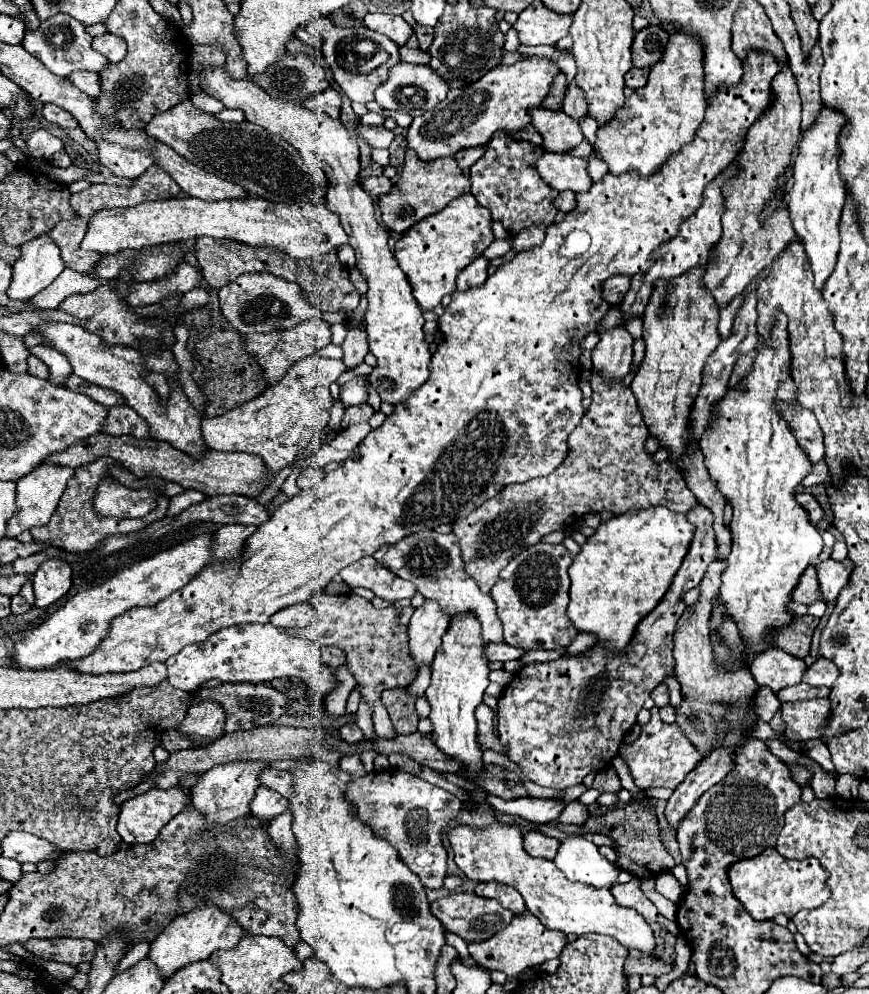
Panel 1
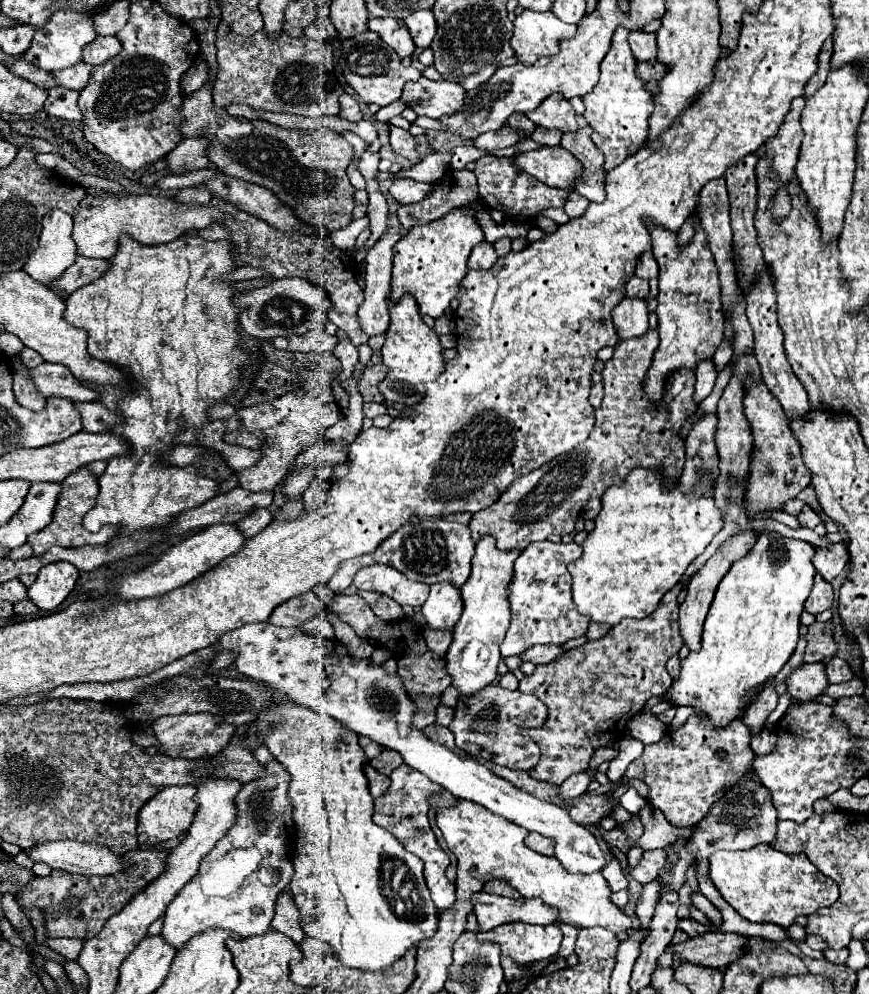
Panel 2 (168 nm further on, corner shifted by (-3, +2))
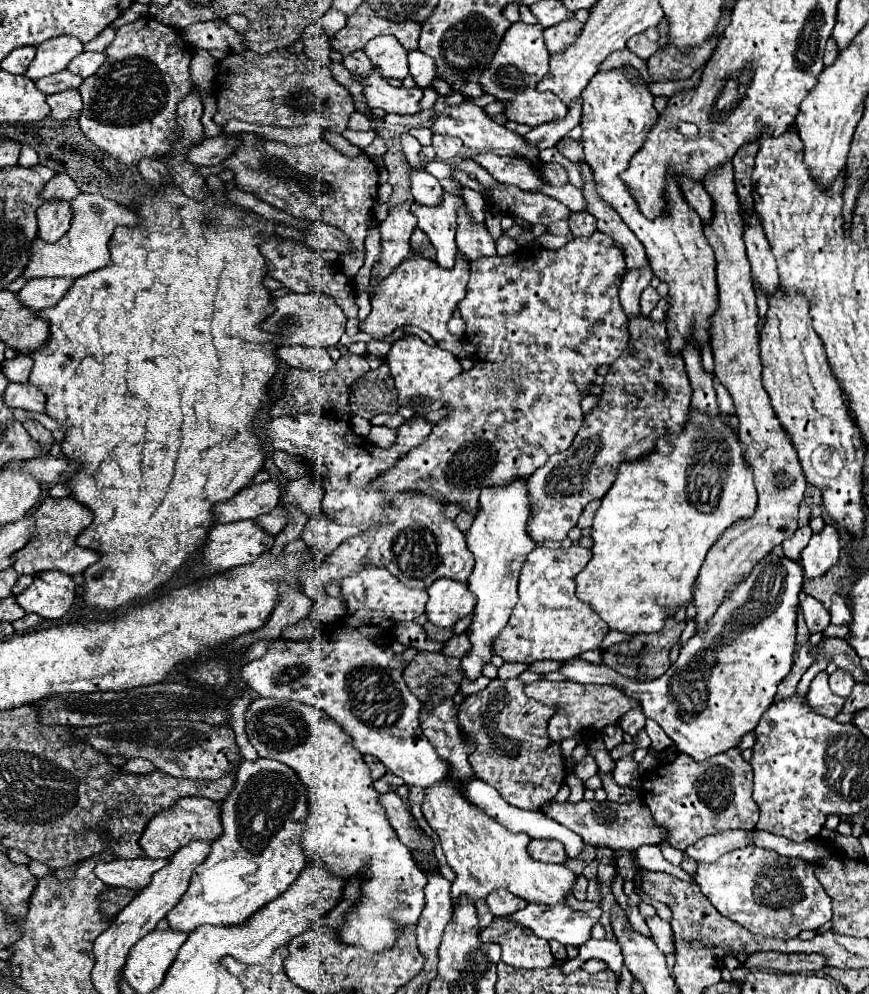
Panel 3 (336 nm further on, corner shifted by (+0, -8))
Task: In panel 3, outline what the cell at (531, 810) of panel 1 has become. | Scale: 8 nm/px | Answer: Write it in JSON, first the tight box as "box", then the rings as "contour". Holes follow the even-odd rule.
{"box":[573,755,597,783],"contour":[[[587,755],[583,761],[579,761],[579,765],[573,769],[573,773],[575,773],[575,777],[581,779],[583,783],[585,783],[589,777],[593,777],[593,775],[597,773],[597,765],[595,765],[593,757]]]}

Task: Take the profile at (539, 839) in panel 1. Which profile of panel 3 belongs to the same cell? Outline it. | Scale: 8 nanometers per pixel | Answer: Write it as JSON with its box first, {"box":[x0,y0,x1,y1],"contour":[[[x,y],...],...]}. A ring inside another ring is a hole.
{"box":[527,839,565,863],"contour":[[[533,839],[527,845],[527,853],[535,861],[565,863],[565,849],[561,847],[561,843],[553,843],[553,839]]]}

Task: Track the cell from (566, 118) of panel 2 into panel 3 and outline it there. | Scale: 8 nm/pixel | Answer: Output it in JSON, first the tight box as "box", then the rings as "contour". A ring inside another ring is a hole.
{"box":[481,21,569,127],"contour":[[[517,21],[505,33],[501,47],[497,49],[497,55],[493,57],[493,63],[489,65],[489,71],[481,77],[481,85],[485,87],[485,93],[509,101],[509,107],[505,109],[505,117],[509,121],[539,127],[543,123],[563,119],[569,111],[569,107],[551,91],[541,93],[535,89],[535,85],[547,75],[549,75],[549,51],[545,47],[543,27]]]}

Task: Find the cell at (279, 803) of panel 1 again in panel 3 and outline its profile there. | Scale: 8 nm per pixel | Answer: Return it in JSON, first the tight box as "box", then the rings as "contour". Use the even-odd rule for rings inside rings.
{"box":[167,759,307,933],"contour":[[[273,759],[243,761],[233,791],[221,803],[223,835],[211,843],[211,853],[193,871],[187,893],[167,913],[169,929],[193,933],[201,925],[241,925],[283,895],[305,869],[301,831],[307,811],[305,785],[287,765]]]}

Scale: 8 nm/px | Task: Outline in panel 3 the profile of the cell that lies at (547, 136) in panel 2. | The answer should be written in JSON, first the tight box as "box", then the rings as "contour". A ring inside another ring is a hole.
{"box":[555,137,583,163],"contour":[[[571,137],[561,139],[561,141],[555,145],[555,149],[557,149],[561,155],[565,155],[569,161],[573,161],[573,163],[577,163],[577,161],[583,159],[583,147],[581,147],[581,143],[573,141]]]}

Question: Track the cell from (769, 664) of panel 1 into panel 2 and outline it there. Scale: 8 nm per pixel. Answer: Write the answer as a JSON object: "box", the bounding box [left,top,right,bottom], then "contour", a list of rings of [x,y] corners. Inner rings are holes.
{"box":[788,663,828,701],"contour":[[[804,663],[788,677],[788,693],[800,701],[814,701],[828,687],[824,663]]]}

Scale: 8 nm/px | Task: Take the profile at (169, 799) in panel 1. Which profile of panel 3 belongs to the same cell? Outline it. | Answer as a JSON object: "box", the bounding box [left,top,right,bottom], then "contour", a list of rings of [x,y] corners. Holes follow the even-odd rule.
{"box":[139,797,223,859],"contour":[[[181,797],[181,799],[177,799],[175,805],[171,805],[165,811],[159,811],[155,817],[151,817],[153,821],[147,823],[147,827],[139,839],[139,845],[149,859],[159,859],[159,857],[169,859],[177,849],[185,847],[193,839],[215,839],[215,837],[219,837],[223,833],[219,813],[221,813],[219,805],[213,803],[211,799]]]}

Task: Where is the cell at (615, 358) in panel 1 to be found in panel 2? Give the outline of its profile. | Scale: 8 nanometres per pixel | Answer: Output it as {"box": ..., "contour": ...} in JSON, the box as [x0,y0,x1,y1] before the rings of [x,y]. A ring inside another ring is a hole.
{"box":[612,299,648,341],"contour":[[[624,299],[612,311],[614,325],[620,341],[630,337],[642,337],[648,331],[648,305],[644,299]]]}

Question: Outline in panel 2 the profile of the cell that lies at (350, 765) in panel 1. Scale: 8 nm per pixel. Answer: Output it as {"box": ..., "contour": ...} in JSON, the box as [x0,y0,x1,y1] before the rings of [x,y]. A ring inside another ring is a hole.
{"box":[366,765,390,797],"contour":[[[370,765],[366,767],[366,775],[368,775],[368,779],[370,779],[370,793],[372,793],[372,797],[382,797],[382,795],[388,791],[390,777],[374,771]]]}

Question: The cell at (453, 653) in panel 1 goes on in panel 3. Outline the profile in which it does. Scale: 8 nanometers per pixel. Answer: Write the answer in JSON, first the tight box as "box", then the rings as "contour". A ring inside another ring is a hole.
{"box":[461,479,535,681],"contour":[[[525,479],[515,481],[505,487],[489,487],[481,491],[481,511],[475,517],[471,529],[465,533],[467,547],[475,555],[475,567],[467,581],[469,591],[477,597],[473,619],[467,631],[471,649],[461,657],[461,671],[467,679],[475,681],[483,675],[483,667],[491,663],[493,643],[499,633],[507,627],[513,605],[517,603],[517,579],[525,557],[535,549],[533,539],[527,535],[527,517],[529,517],[529,499]]]}

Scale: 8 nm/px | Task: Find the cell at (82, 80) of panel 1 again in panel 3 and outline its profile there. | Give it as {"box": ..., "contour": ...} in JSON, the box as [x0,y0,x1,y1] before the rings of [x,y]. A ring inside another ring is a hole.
{"box":[35,69,83,95],"contour":[[[69,69],[35,81],[37,89],[39,89],[43,95],[53,95],[53,93],[57,93],[57,91],[67,91],[67,89],[79,89],[81,83],[83,83],[83,77],[71,73]]]}

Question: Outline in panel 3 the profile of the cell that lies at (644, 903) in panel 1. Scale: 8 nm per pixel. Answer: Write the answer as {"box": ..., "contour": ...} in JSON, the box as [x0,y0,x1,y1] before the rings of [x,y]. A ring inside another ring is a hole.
{"box":[503,903,602,947],"contour":[[[529,903],[525,909],[515,911],[503,919],[531,929],[541,939],[555,939],[563,945],[581,947],[591,937],[591,927],[602,915],[600,908],[575,911],[571,907],[541,907]]]}

